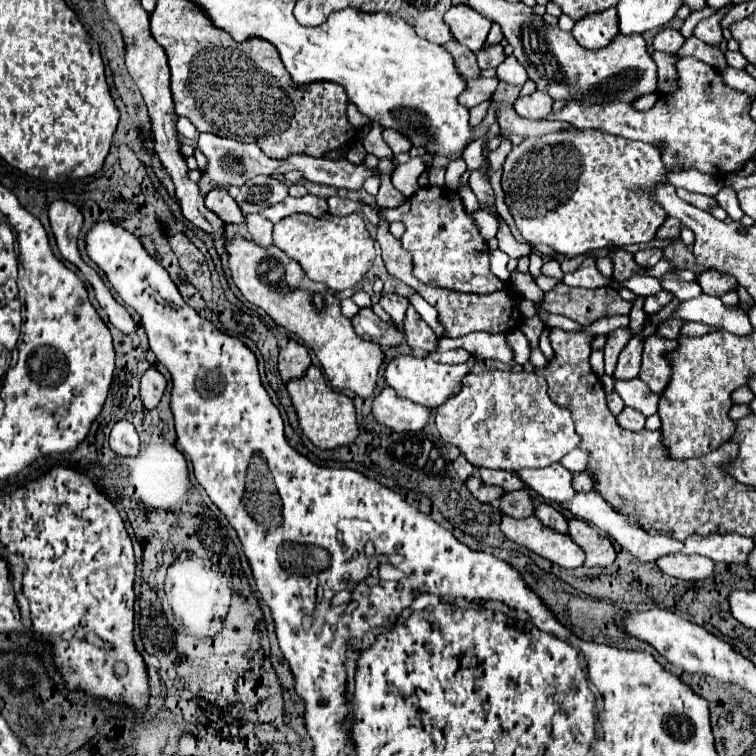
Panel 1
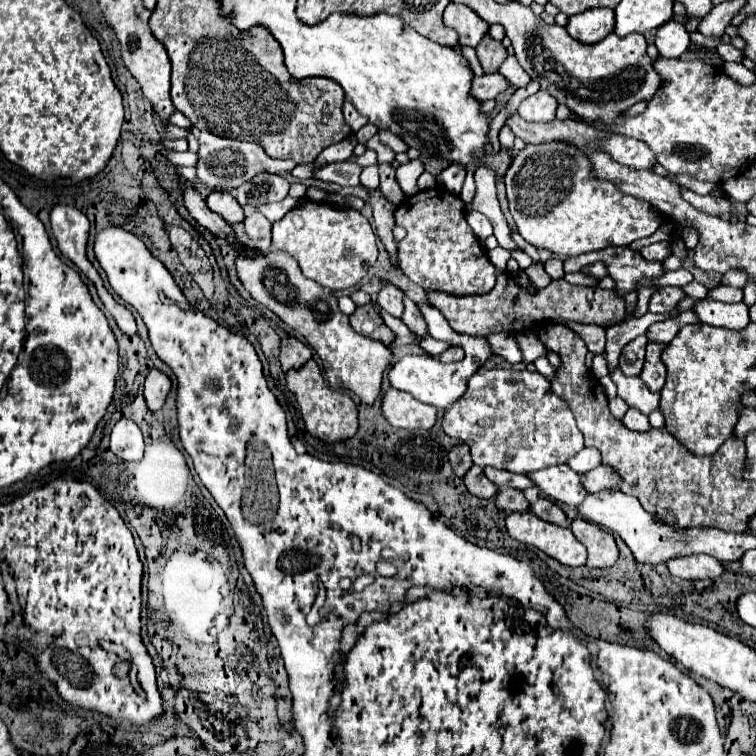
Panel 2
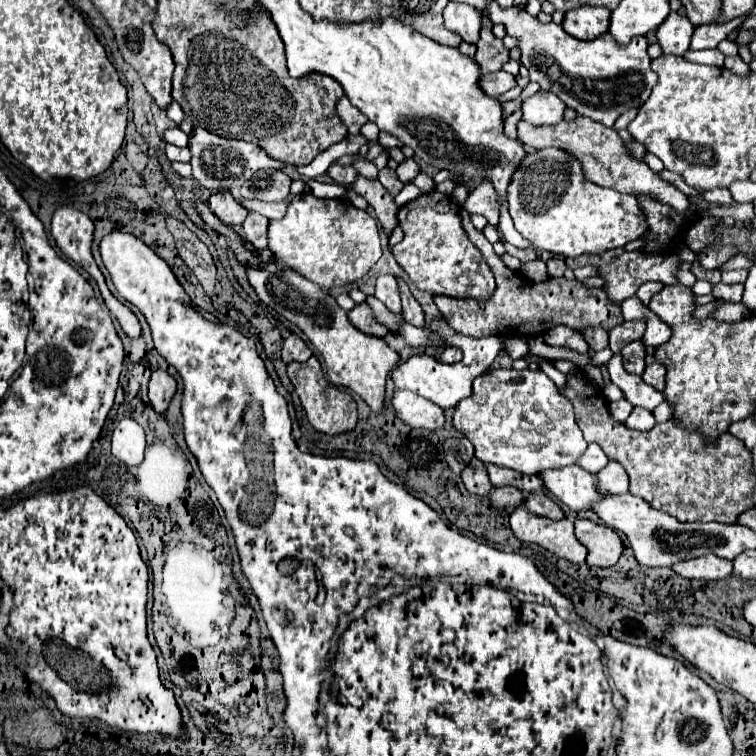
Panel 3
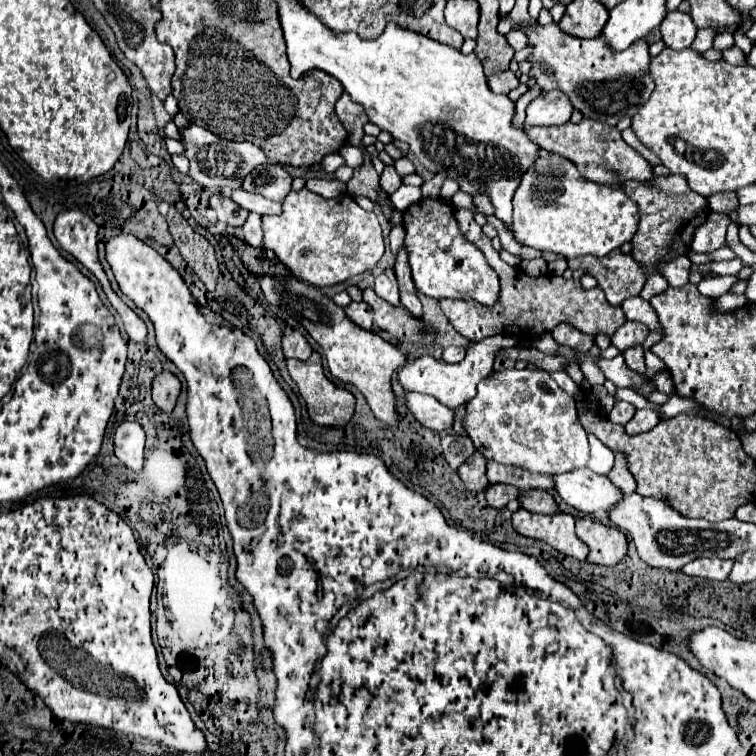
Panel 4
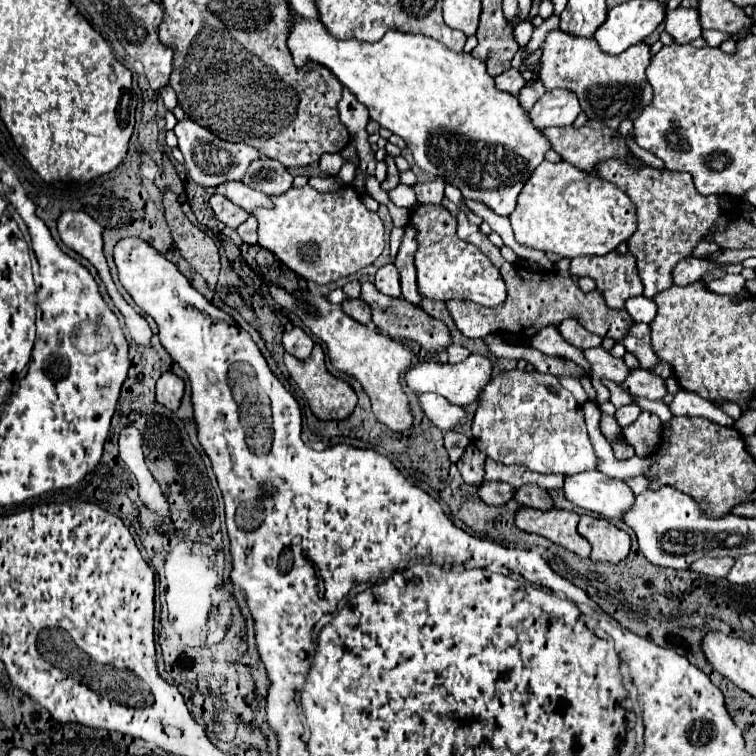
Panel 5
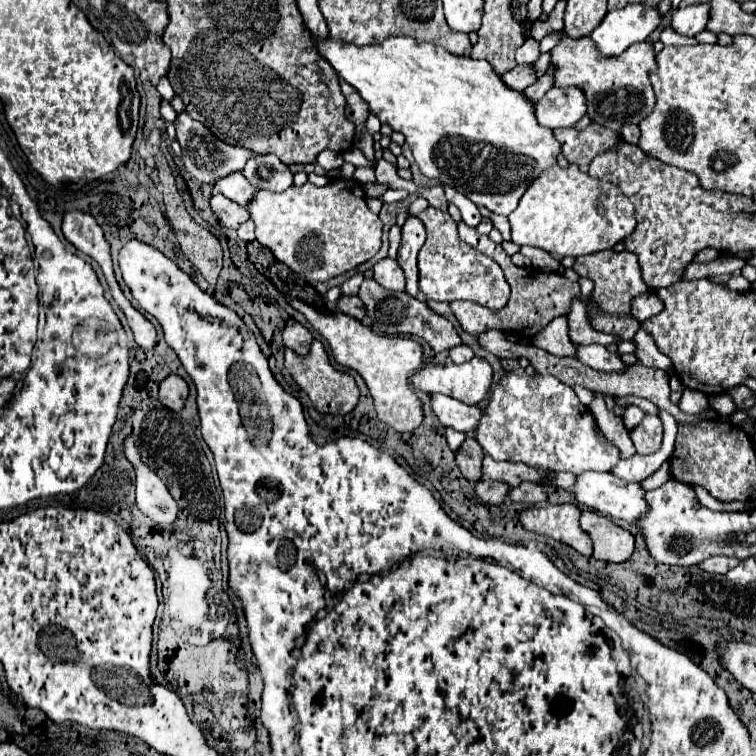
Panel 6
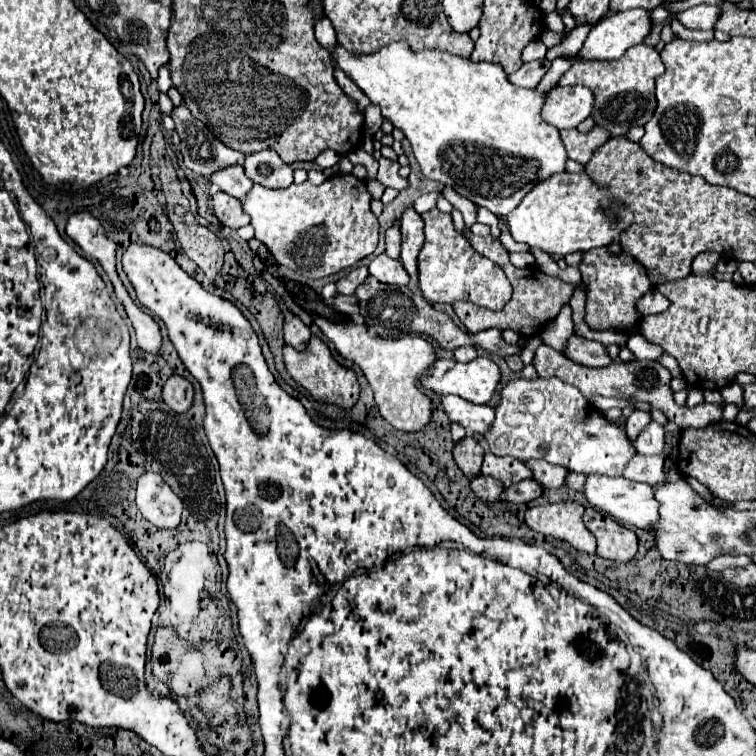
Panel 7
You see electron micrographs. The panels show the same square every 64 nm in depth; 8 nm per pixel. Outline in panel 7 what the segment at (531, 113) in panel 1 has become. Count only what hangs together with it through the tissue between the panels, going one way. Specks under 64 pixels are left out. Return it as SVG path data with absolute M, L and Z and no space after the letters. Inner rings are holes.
M556 86L548 92L542 106L544 122L556 128L576 128L592 114L592 92L584 86Z

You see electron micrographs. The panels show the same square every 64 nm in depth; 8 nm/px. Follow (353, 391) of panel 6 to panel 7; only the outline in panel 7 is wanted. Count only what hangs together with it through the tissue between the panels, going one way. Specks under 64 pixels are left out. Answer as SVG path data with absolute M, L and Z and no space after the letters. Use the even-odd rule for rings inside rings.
M312 336L310 338L310 344L306 348L306 352L298 352L294 350L292 346L284 346L284 362L286 362L286 368L290 372L290 376L310 392L310 396L318 402L326 402L326 404L336 404L340 408L352 408L356 402L358 402L358 394L360 394L360 386L358 386L358 380L356 380L356 374L354 370L350 368L344 368L340 366L328 346Z

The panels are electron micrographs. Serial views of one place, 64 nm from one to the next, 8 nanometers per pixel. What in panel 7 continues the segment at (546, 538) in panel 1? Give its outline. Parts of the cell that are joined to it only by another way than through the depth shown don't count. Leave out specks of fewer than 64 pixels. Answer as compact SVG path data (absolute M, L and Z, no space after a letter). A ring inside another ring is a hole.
M558 502L558 504L546 504L546 506L532 506L526 510L524 520L528 528L554 536L560 540L570 542L576 550L594 554L596 552L596 540L584 528L582 522L584 506L578 502Z

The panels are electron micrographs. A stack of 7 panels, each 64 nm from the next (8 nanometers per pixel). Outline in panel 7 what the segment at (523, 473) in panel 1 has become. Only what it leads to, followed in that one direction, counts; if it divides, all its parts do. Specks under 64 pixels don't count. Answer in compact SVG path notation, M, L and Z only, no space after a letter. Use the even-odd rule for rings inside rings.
M588 474L584 490L582 490L586 500L594 508L606 512L608 516L612 516L620 522L626 522L626 524L632 524L632 526L644 528L644 530L650 530L652 524L656 524L656 516L658 516L658 504L654 500L652 492L654 490L650 484L640 484L640 482L620 478L620 476L612 478L612 476L602 476L602 474Z

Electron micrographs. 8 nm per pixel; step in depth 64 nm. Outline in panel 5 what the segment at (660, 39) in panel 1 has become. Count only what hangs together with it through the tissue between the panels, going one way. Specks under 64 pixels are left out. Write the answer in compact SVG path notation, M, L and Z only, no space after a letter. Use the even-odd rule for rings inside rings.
M676 8L674 12L666 14L666 28L664 28L676 44L690 44L702 34L696 10L690 8Z

